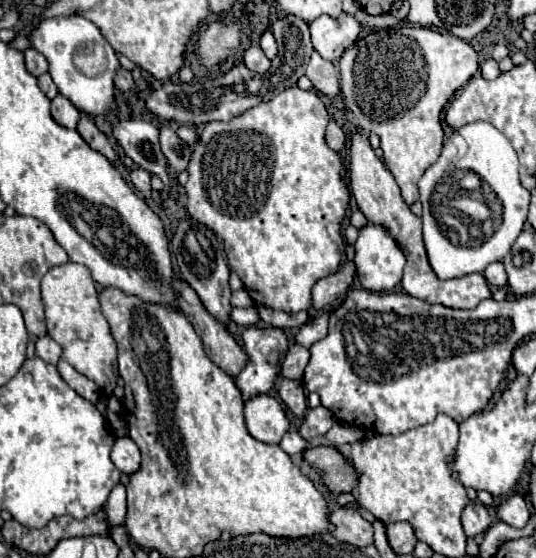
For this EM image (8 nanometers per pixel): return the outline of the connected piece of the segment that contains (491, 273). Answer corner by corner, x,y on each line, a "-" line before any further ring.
491,263
485,271
483,271
485,279
489,285
493,287
505,287
507,285
507,273
505,273
505,267
503,263

